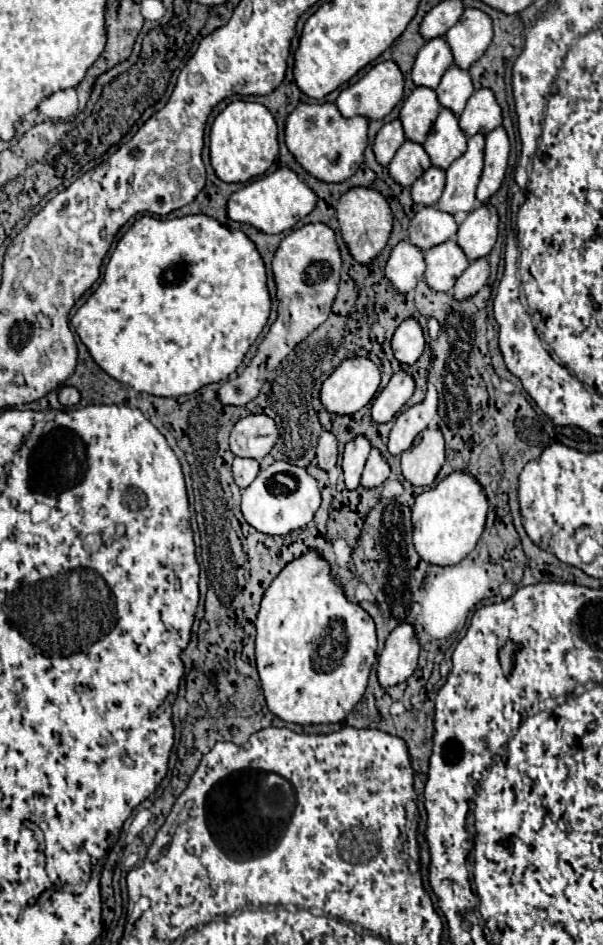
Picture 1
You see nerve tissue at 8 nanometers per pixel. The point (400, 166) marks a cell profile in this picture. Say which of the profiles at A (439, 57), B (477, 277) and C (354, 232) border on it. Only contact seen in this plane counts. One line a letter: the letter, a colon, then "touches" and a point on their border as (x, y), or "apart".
A: apart
B: apart
C: apart

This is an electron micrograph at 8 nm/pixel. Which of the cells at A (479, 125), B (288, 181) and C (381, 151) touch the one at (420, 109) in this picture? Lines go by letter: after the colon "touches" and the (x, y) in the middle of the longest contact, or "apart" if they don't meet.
A: apart
B: apart
C: touches (402, 128)

